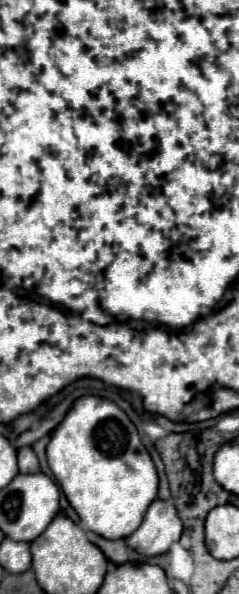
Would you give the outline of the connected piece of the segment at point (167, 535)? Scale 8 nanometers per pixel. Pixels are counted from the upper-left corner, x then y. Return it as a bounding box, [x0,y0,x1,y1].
[127,500,183,556]

